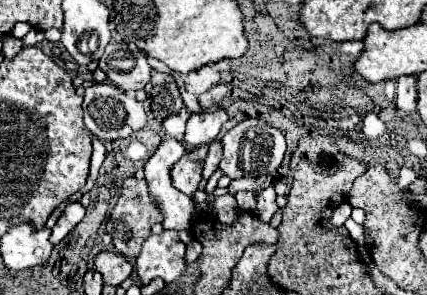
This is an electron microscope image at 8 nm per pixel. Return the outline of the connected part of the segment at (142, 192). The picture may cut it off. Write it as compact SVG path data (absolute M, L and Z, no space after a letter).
M129 177L129 179L125 179L125 183L121 187L119 201L117 201L115 209L111 211L105 227L107 227L107 233L113 237L113 245L115 245L117 253L133 259L139 255L143 241L151 235L151 227L161 221L163 221L163 215L159 213L159 207L155 207L155 201L151 199L151 195L147 191L147 181Z

